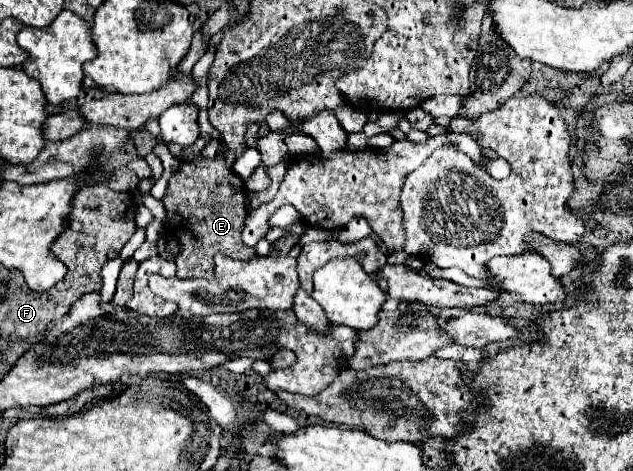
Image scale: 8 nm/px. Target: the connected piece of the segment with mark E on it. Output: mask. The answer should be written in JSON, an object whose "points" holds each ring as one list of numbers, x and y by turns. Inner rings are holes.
{"points":[[222,142,216,158,198,156,196,160,186,162,186,168,178,168,178,172,170,178,168,194,162,202,170,214,182,216,170,218,168,226,172,230,166,230,180,242,180,252,174,258,178,264,178,278,212,278,216,252,238,260,256,258,256,248,246,248,246,244,242,244,242,224,248,216,246,186,244,180,228,166,224,158,226,148,228,146],[176,226,184,226,184,230,174,230]]}

